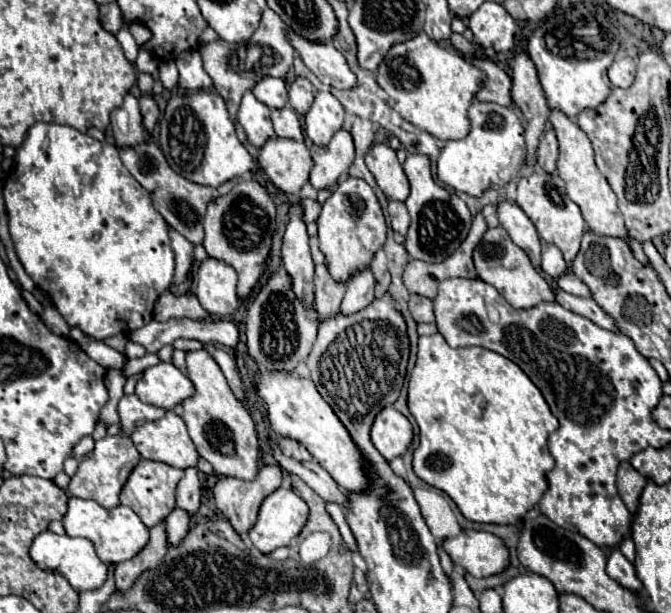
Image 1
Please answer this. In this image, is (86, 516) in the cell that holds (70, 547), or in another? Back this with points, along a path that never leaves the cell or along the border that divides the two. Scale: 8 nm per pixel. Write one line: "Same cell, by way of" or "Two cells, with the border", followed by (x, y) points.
Two cells, with the border (65, 533), (68, 536), (90, 540), (94, 544), (95, 553), (98, 554), (98, 558), (107, 565)

